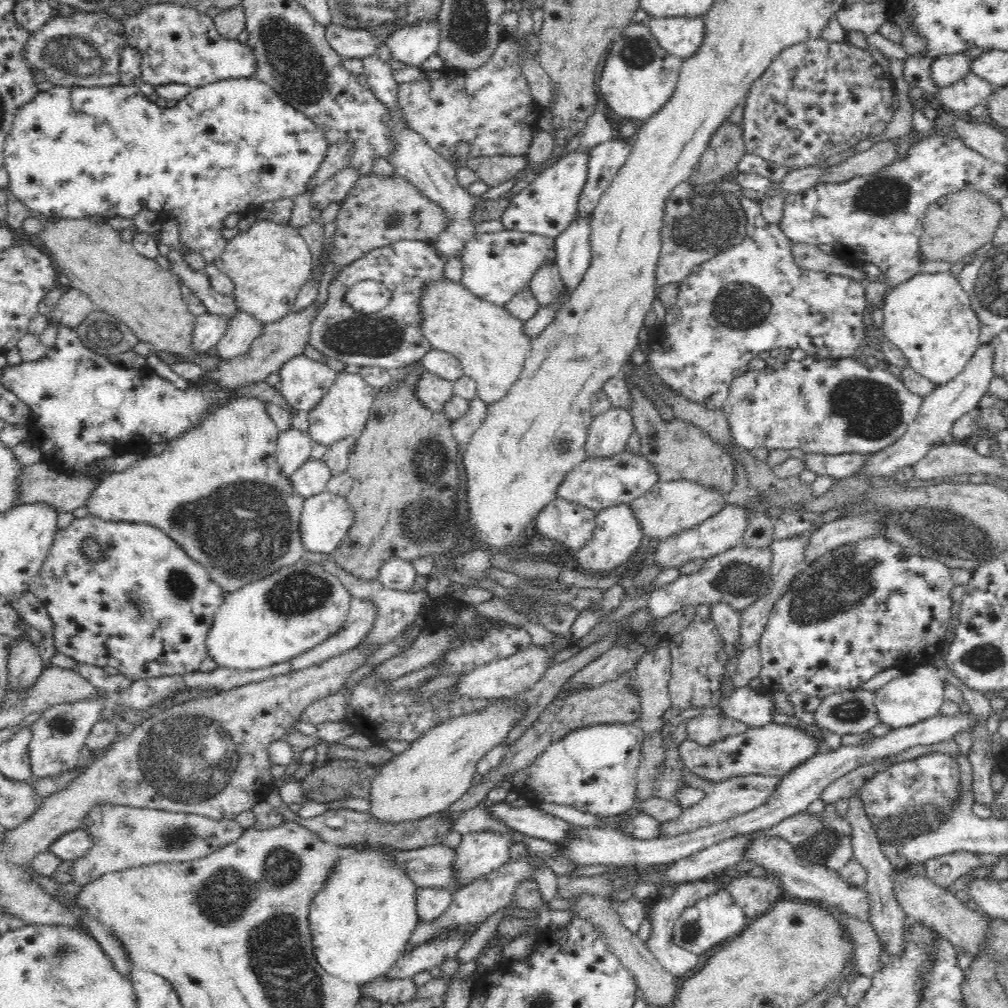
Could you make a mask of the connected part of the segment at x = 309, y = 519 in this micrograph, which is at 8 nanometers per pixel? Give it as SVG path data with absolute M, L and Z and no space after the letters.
M328 490L315 494L304 500L304 510L300 514L300 537L304 547L310 552L324 552L332 555L340 548L340 544L354 522L354 509L346 501L346 497L335 495Z

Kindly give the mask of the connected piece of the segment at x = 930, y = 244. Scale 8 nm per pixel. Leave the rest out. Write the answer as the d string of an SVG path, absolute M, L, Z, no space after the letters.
M966 189L938 198L928 206L923 220L924 233L920 240L921 256L925 261L944 260L952 265L960 262L964 256L976 252L988 245L995 236L1003 218L1001 204L978 192Z

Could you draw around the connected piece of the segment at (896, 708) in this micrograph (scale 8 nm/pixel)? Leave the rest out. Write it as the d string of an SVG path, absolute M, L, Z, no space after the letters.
M931 663L920 665L913 671L892 679L874 692L880 723L891 729L900 729L937 716L946 698L944 681L938 668Z

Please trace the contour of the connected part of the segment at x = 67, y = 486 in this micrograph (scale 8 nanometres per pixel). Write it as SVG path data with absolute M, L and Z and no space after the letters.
M44 460L36 462L36 464L22 468L22 474L20 474L20 485L22 485L22 488L20 488L18 505L46 502L54 507L58 511L58 514L64 511L74 512L76 508L86 506L86 502L90 500L94 488L100 484L104 477L105 475L100 473L91 477L86 475L73 477L49 466Z

